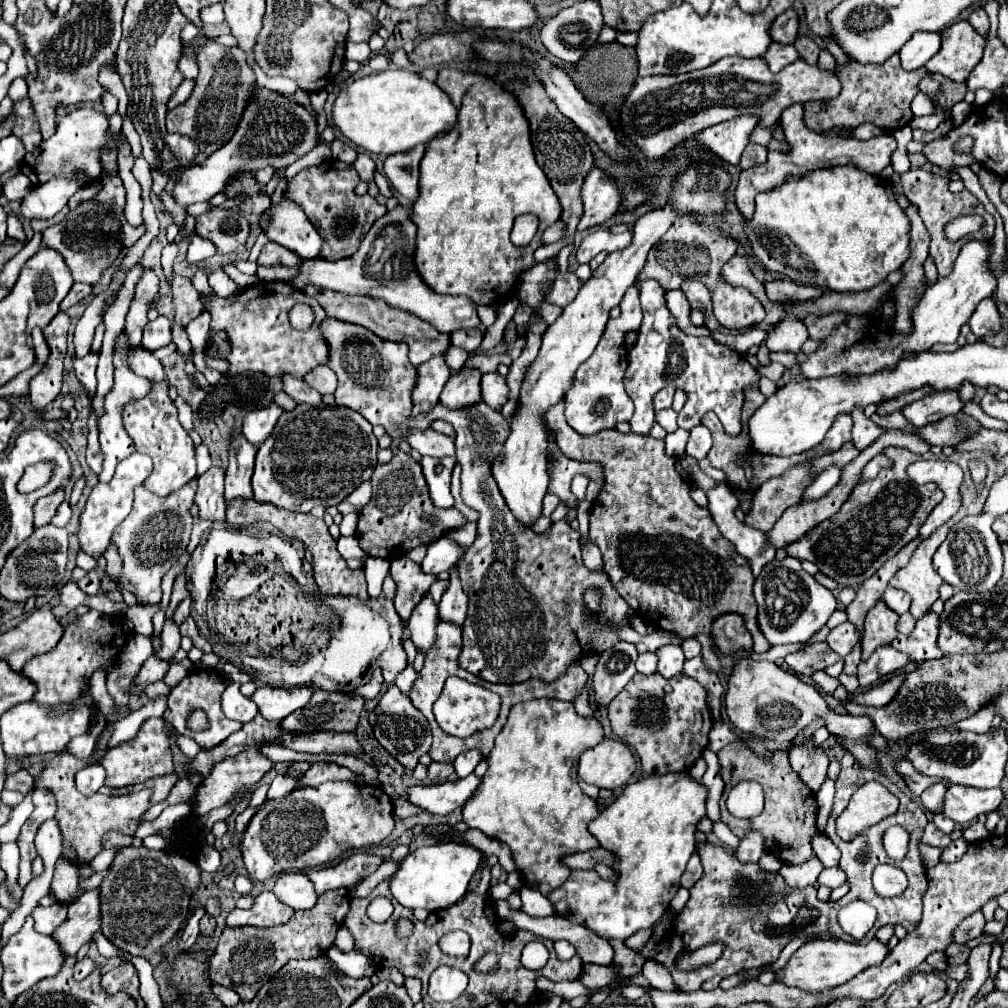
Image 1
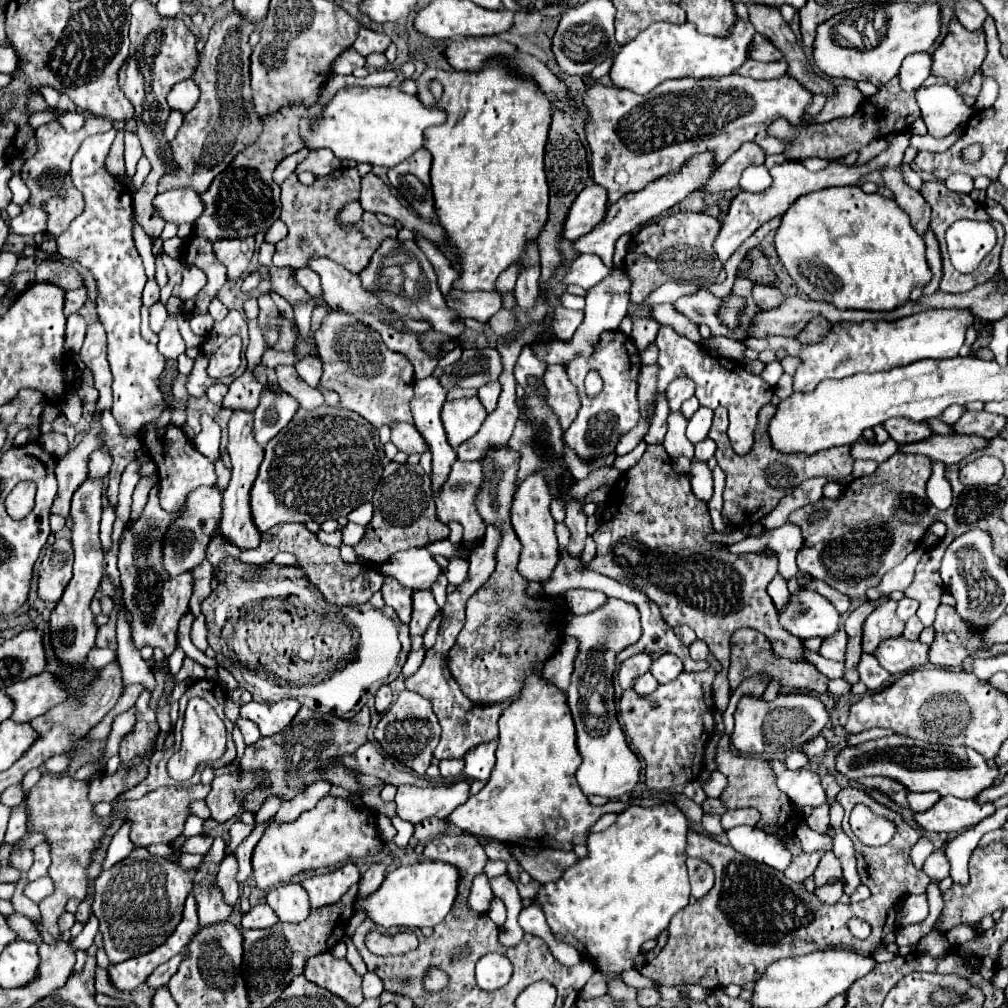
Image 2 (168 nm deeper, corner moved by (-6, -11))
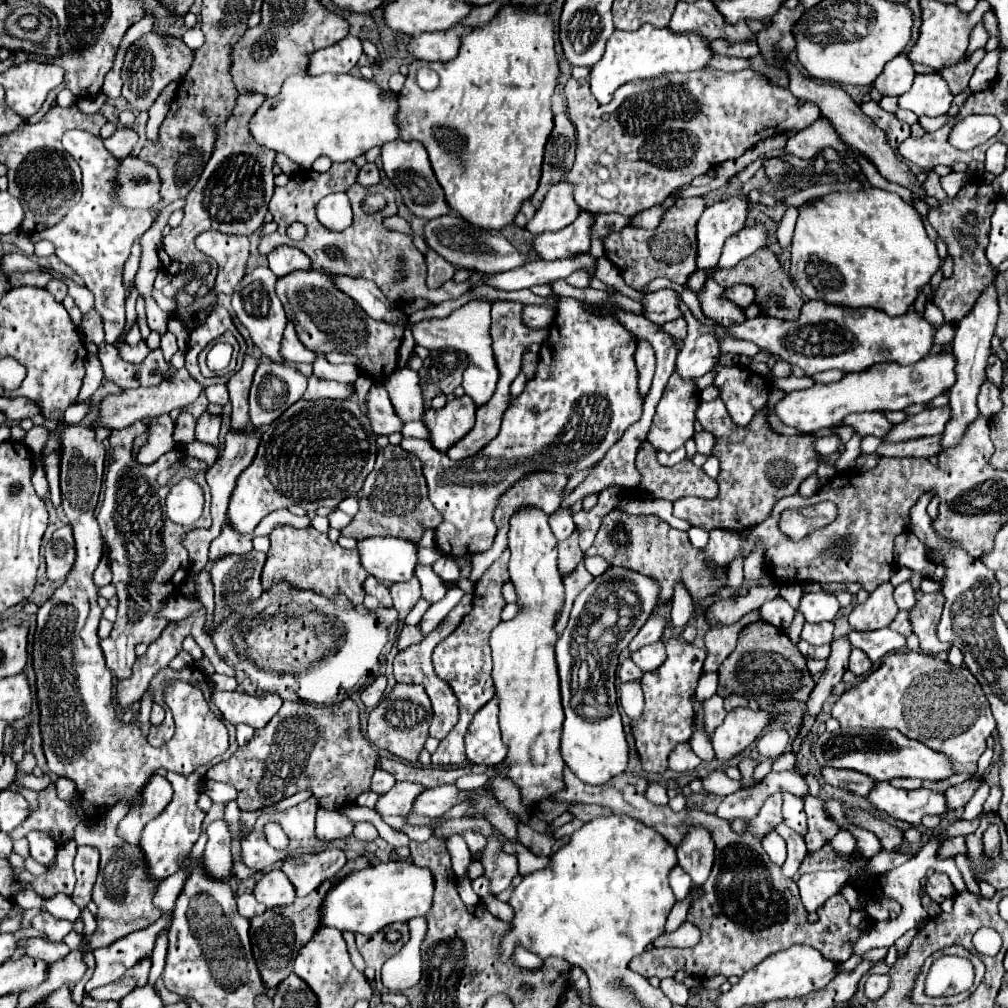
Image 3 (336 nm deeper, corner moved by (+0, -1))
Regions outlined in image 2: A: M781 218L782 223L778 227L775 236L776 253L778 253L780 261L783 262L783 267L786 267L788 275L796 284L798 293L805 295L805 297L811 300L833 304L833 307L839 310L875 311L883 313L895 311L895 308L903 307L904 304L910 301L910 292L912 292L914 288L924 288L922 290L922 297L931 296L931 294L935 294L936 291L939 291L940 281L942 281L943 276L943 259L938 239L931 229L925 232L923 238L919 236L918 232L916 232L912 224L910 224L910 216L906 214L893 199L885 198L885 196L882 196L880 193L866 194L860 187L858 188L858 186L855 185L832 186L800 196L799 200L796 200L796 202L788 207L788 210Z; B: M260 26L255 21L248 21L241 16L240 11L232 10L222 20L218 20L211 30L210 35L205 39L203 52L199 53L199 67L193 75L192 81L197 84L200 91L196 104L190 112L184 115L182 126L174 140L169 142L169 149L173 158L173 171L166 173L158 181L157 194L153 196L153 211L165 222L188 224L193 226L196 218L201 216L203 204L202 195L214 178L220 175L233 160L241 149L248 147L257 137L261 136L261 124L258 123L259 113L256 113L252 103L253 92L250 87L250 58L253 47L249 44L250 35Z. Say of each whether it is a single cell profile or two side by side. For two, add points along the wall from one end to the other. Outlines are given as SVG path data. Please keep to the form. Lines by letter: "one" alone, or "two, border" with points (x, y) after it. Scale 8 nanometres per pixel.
A: two, border (923, 238), (925, 258), (931, 271), (931, 278), (924, 288)
B: two, border (157, 193), (175, 187), (188, 186), (199, 195)

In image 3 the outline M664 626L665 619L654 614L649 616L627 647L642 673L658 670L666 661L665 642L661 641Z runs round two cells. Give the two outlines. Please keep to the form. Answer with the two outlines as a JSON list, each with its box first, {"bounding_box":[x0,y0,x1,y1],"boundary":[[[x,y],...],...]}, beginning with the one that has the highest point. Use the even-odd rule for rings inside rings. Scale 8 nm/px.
[{"bounding_box":[627,614,665,655],"boundary":[[[654,614],[649,616],[648,620],[634,636],[634,639],[630,641],[630,645],[627,647],[630,654],[632,655],[633,652],[640,650],[644,646],[661,641],[664,626],[665,619]]]},{"bounding_box":[631,641,667,673],"boundary":[[[659,641],[644,646],[633,652],[631,658],[642,673],[658,670],[667,658],[665,642]]]}]

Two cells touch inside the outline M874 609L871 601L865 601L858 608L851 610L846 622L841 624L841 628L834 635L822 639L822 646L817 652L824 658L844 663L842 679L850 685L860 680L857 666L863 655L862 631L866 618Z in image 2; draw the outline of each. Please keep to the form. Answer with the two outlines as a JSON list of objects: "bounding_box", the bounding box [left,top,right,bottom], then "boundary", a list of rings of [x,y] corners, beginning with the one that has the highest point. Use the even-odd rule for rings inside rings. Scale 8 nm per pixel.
[{"bounding_box":[841,601,875,685],"boundary":[[[865,601],[860,604],[858,608],[851,610],[850,615],[845,620],[846,622],[841,624],[841,628],[845,630],[847,635],[847,647],[844,659],[844,675],[842,679],[848,684],[852,685],[860,680],[858,675],[857,666],[860,663],[862,651],[862,631],[864,622],[868,615],[875,609],[874,604],[871,601]]]},{"bounding_box":[817,628,847,663],"boundary":[[[843,628],[836,631],[834,635],[823,638],[821,645],[820,650],[817,652],[820,656],[844,663],[847,647],[847,635]]]}]

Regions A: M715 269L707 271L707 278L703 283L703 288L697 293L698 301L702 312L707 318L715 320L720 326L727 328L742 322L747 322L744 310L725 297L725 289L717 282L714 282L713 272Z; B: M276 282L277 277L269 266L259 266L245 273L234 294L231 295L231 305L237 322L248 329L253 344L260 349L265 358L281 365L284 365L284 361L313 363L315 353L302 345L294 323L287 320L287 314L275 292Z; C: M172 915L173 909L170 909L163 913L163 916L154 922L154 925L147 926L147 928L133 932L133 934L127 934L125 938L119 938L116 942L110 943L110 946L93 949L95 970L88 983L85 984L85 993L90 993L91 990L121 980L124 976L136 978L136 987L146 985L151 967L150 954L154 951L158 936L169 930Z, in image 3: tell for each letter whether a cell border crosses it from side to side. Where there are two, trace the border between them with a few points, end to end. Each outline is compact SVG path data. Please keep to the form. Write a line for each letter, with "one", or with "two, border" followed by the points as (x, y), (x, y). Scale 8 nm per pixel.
A: one
B: two, border (288, 321), (284, 326), (279, 349), (279, 353), (284, 360)
C: two, border (148, 957), (138, 961), (125, 975)

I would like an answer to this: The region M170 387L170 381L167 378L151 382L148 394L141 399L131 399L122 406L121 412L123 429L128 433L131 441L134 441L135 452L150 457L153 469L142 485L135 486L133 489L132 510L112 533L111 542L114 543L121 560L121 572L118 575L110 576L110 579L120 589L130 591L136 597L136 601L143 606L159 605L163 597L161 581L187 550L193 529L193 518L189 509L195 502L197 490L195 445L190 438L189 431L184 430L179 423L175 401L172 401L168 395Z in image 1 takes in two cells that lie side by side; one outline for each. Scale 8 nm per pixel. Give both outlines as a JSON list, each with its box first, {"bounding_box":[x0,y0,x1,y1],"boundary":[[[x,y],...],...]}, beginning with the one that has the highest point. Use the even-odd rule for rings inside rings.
[{"bounding_box":[121,378,197,497],"boundary":[[[167,378],[151,382],[148,394],[141,399],[131,399],[122,406],[121,412],[123,429],[128,433],[131,441],[134,441],[135,452],[146,454],[153,462],[153,469],[151,469],[150,475],[145,481],[142,482],[142,486],[154,493],[154,495],[158,495],[158,497],[168,497],[171,493],[181,489],[186,483],[197,478],[195,445],[192,438],[190,438],[189,431],[184,430],[179,423],[175,401],[172,401],[170,395],[168,395],[170,387],[170,381]]]},{"bounding_box":[110,479,196,606],"boundary":[[[196,479],[168,497],[158,497],[142,485],[135,486],[132,510],[112,533],[111,542],[121,560],[121,572],[110,576],[110,579],[120,589],[130,591],[143,606],[159,605],[163,597],[162,579],[187,550],[193,529],[189,509],[195,502],[196,490]]]}]

